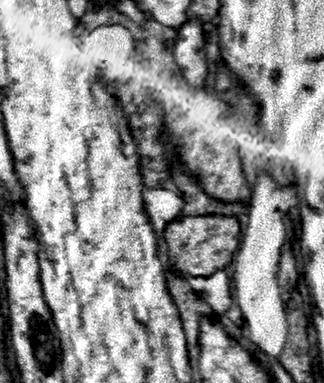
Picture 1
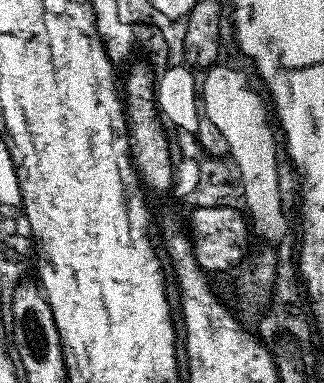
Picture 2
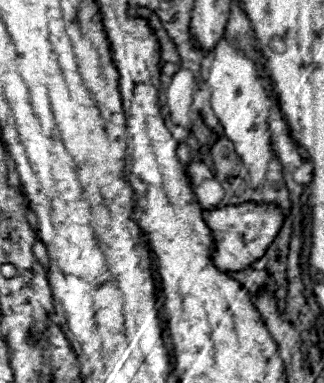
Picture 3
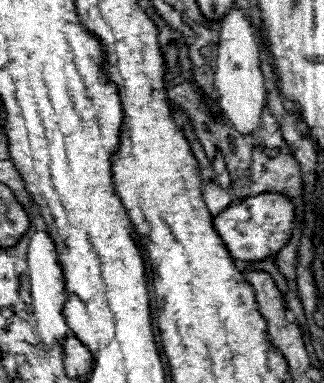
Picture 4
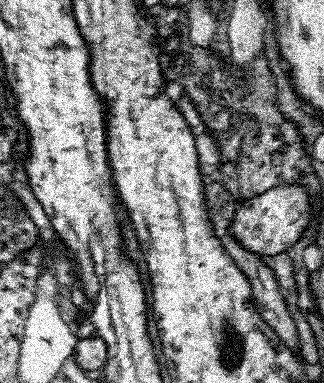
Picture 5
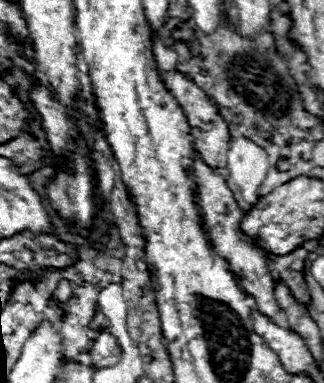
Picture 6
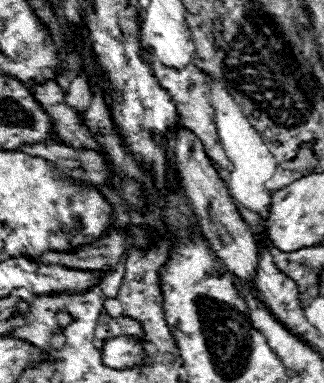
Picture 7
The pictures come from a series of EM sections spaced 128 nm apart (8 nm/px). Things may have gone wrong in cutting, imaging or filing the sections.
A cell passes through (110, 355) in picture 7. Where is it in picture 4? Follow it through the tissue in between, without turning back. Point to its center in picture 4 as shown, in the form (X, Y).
(77, 357)

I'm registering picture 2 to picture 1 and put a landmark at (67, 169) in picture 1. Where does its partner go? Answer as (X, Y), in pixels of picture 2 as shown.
(62, 166)

